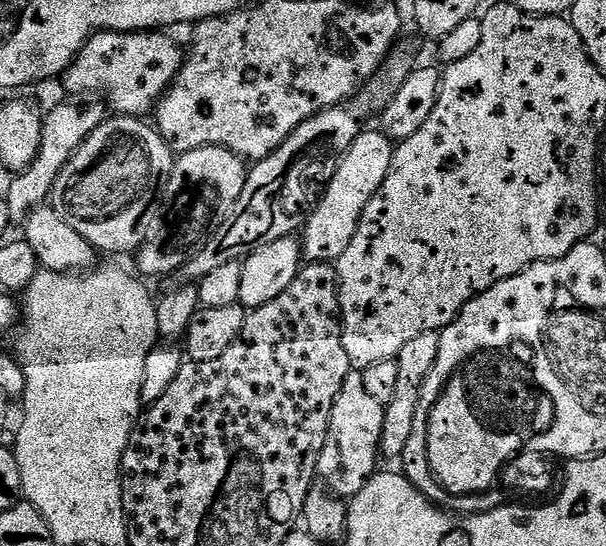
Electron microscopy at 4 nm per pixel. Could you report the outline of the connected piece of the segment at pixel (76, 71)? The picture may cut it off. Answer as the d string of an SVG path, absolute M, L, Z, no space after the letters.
M162 31L95 33L66 70L64 81L78 89L110 89L110 105L123 117L145 118L182 70L184 49Z

